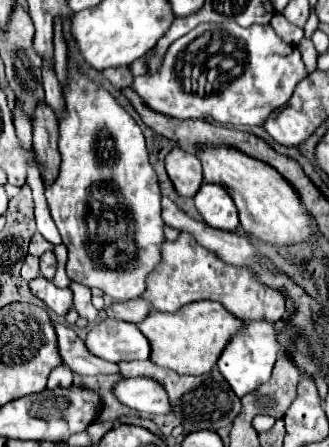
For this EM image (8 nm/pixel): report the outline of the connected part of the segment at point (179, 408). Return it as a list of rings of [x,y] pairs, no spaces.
[[[150,360],[144,362],[120,362],[120,374],[124,378],[152,378],[158,384],[164,386],[172,414],[182,420],[184,426],[192,426],[192,430],[220,430],[232,426],[234,418],[240,412],[240,398],[232,392],[230,384],[224,380],[224,376],[214,368],[214,372],[202,374],[202,376],[180,376],[172,370],[166,370],[162,366],[156,366]]]

